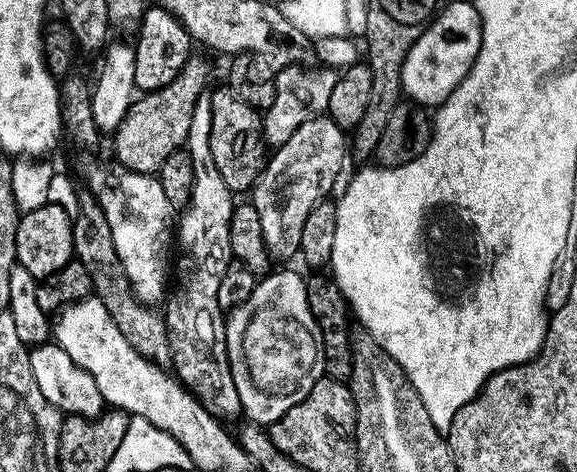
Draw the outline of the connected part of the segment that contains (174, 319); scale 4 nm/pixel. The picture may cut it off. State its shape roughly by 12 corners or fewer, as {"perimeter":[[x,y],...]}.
{"perimeter":[[210,98],[185,150],[165,320],[174,378],[220,421],[243,415],[217,288],[233,192],[209,150]]}

